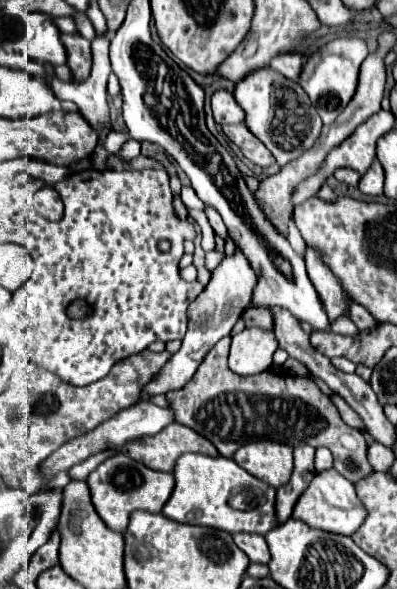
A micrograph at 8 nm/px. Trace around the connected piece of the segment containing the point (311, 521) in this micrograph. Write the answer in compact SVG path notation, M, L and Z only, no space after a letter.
M333 468L317 472L293 508L293 518L305 522L307 526L325 530L325 532L345 534L345 536L351 536L363 524L365 514L367 512L355 494L355 486L347 478L343 478L339 472L335 472Z

